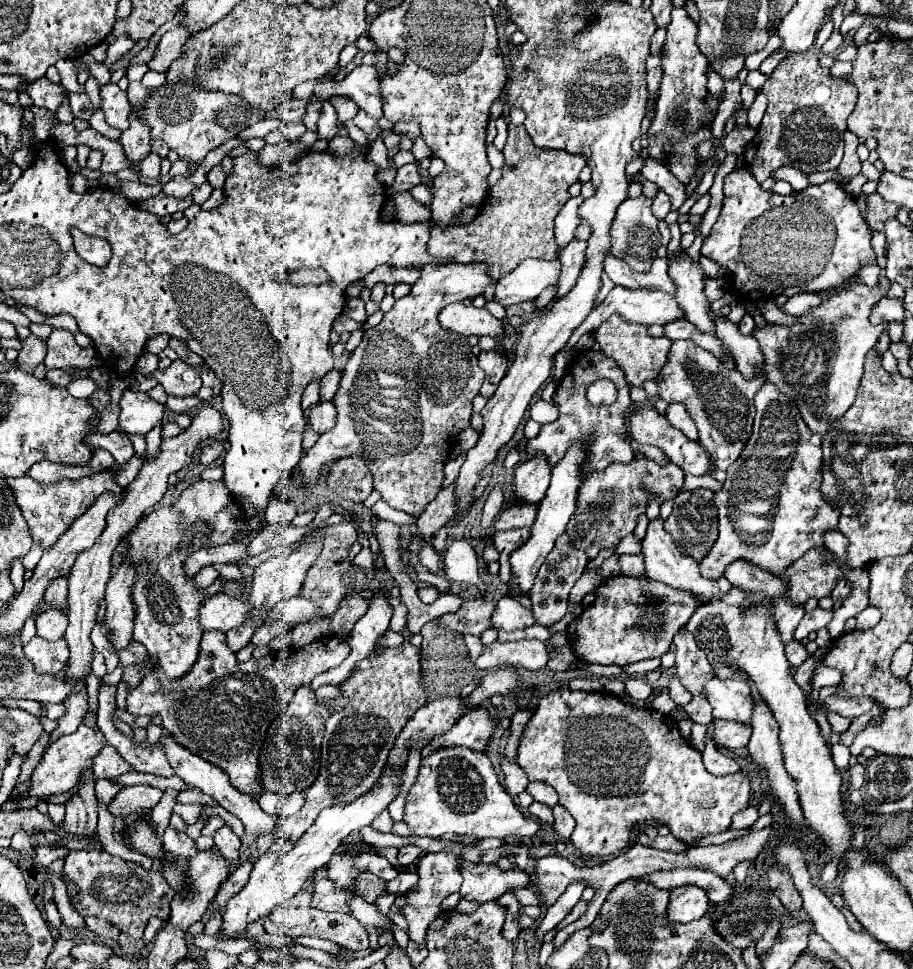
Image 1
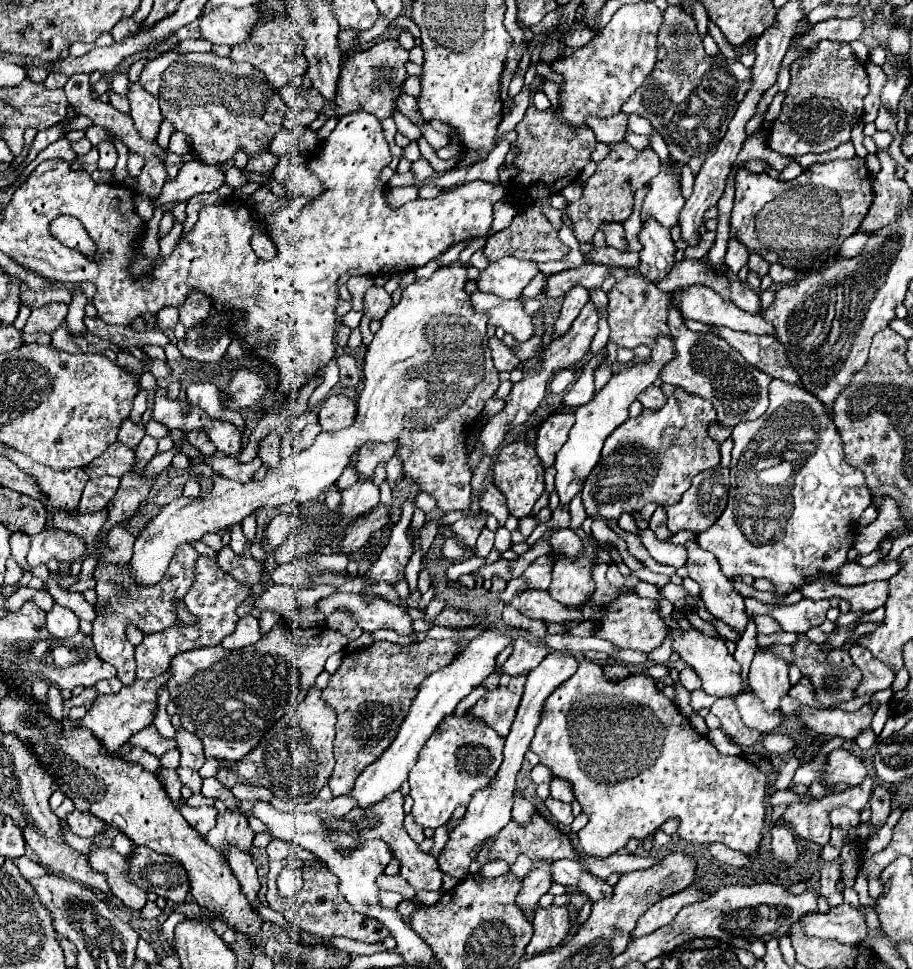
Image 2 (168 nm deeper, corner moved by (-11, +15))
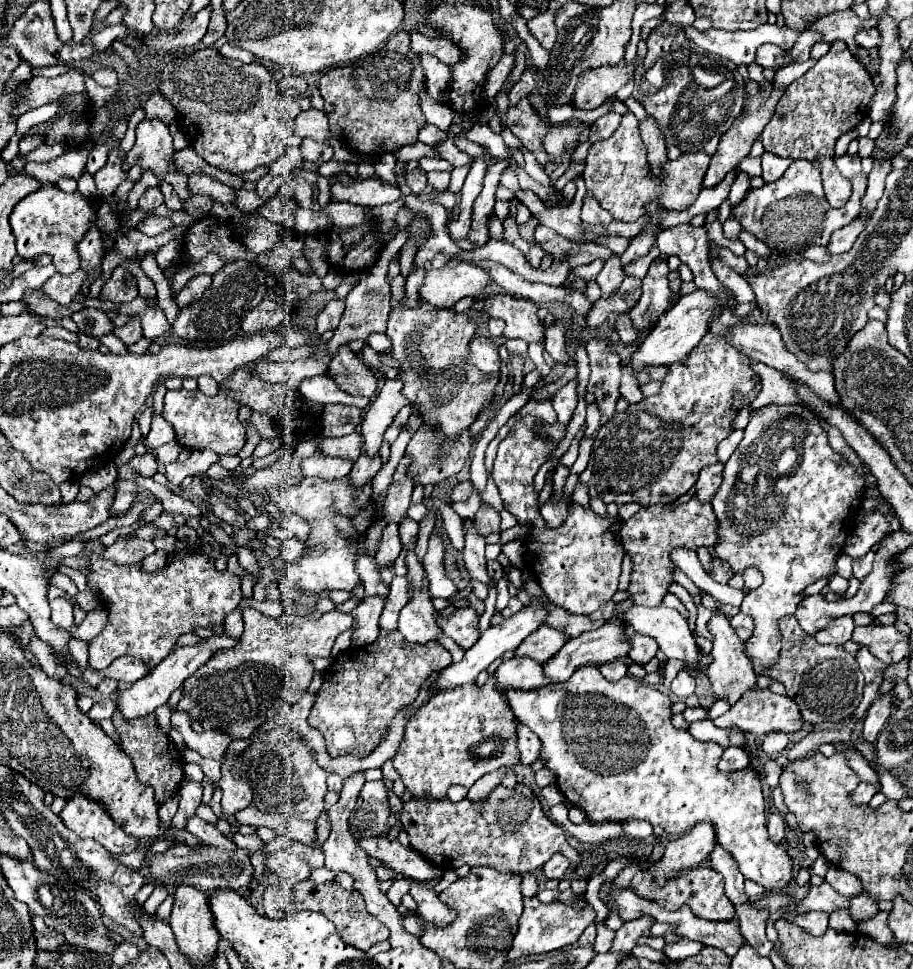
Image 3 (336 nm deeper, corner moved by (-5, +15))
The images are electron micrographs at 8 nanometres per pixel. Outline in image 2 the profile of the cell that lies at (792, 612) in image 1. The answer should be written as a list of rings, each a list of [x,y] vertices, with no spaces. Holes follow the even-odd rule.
[[[752,616],[752,620],[756,622],[756,632],[758,634],[780,632],[780,624],[776,624],[776,620],[772,616]]]

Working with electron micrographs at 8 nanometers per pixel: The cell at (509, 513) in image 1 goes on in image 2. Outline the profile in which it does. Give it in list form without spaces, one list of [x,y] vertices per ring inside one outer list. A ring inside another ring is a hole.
[[[486,484],[484,490],[480,492],[478,496],[478,502],[480,502],[480,510],[482,512],[488,512],[488,514],[494,514],[498,518],[498,524],[502,526],[508,518],[508,508],[506,508],[506,500],[504,500],[504,494],[498,492],[498,488],[494,484]]]

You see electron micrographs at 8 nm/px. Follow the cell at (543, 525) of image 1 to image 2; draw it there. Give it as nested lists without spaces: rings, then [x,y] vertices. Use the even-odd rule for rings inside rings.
[[[656,336],[656,344],[652,348],[652,354],[646,362],[634,362],[632,366],[614,372],[608,384],[596,392],[596,396],[584,404],[574,408],[562,407],[557,412],[572,412],[576,418],[576,424],[570,430],[568,442],[562,446],[562,450],[556,454],[556,490],[560,496],[560,504],[570,504],[572,496],[580,490],[580,480],[588,476],[588,472],[596,466],[600,460],[600,450],[604,446],[604,440],[628,418],[628,406],[636,400],[640,392],[644,392],[662,372],[662,368],[674,358],[674,340],[672,336]]]

